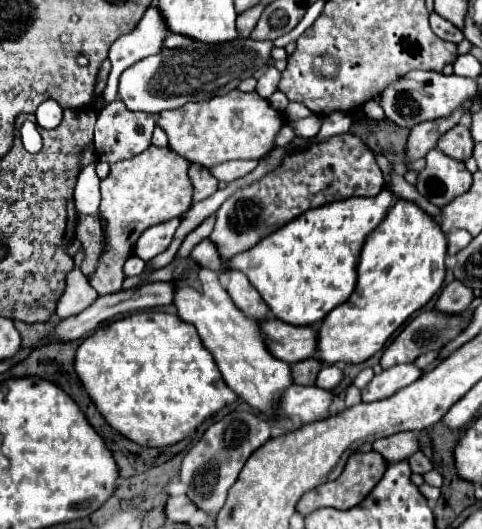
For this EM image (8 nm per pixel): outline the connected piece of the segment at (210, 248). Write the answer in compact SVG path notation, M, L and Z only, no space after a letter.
M204 238L202 242L198 242L198 244L192 248L190 258L192 258L194 262L198 262L200 266L208 268L208 270L222 272L222 256L218 254L216 244L210 242L210 238Z

